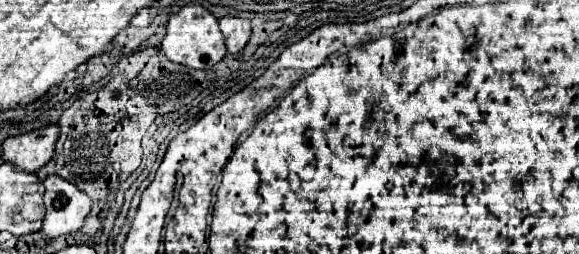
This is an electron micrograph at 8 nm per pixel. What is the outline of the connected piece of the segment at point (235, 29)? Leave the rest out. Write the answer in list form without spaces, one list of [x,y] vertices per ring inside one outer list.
[[[222,17],[220,31],[226,39],[228,53],[240,53],[250,37],[250,21],[240,17]]]

